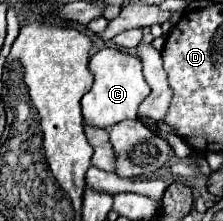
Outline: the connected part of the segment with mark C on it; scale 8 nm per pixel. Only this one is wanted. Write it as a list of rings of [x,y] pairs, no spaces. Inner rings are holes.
[[[103,48],[91,56],[89,64],[91,64],[89,68],[93,68],[95,82],[81,100],[85,122],[93,124],[93,126],[109,128],[115,122],[121,122],[127,118],[137,118],[137,106],[151,90],[141,72],[141,68],[143,68],[141,58],[121,52],[117,48]]]

